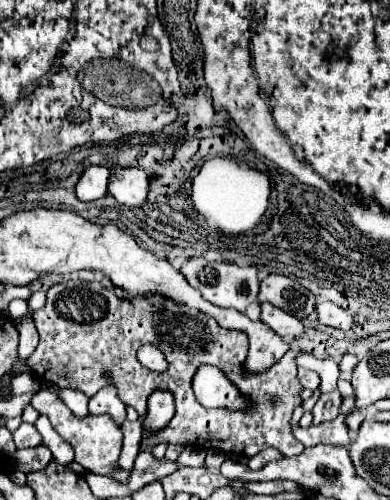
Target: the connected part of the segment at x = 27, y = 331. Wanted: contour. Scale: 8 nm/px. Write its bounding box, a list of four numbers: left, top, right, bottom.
[17,313,39,359]

